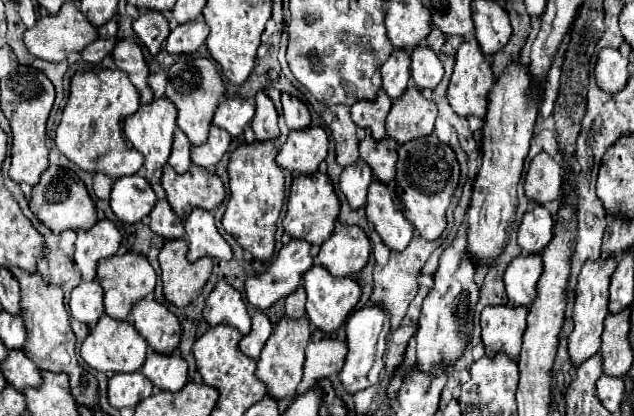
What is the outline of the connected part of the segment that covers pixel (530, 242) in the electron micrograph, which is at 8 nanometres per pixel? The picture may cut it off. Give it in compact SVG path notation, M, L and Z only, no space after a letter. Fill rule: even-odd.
M544 206L530 208L518 228L518 244L524 252L540 254L542 248L550 242L554 220Z

